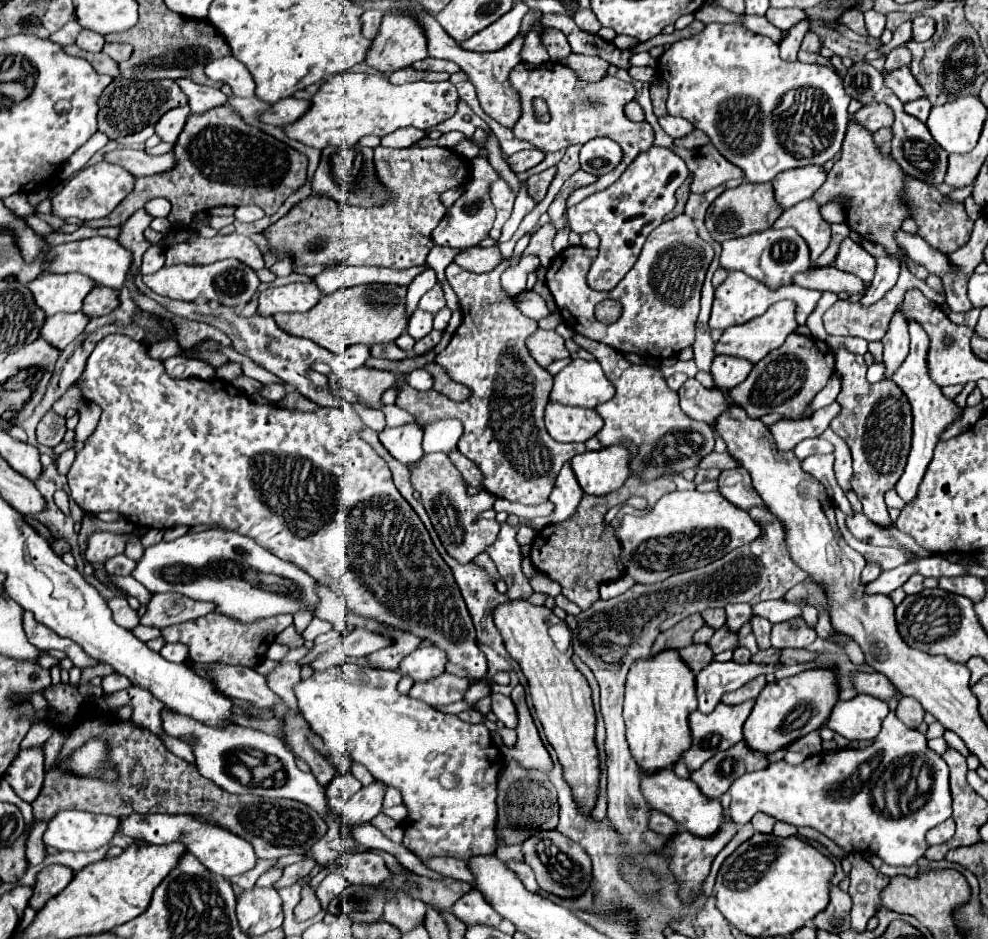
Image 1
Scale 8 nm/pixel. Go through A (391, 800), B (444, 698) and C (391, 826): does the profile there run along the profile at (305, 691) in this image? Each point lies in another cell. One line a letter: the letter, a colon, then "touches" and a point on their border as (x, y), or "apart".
A: touches (398, 792)
B: touches (422, 701)
C: touches (403, 832)

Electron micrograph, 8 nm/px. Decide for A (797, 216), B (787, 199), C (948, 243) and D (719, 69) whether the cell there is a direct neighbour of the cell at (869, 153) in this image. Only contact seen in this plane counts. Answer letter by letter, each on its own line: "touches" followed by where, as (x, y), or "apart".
A: touches (816, 201)
B: touches (821, 185)
C: touches (906, 198)
D: touches (844, 135)

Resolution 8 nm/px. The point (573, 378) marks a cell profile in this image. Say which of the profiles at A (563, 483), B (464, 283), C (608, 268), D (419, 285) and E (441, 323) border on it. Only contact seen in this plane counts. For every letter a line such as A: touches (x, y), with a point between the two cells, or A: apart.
A: apart
B: touches (551, 389)
C: apart
D: apart
E: apart

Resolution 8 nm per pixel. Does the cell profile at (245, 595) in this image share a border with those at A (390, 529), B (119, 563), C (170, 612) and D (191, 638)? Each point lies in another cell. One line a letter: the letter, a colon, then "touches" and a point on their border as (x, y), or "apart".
A: touches (269, 550)
B: touches (133, 567)
C: touches (189, 597)
D: touches (251, 621)

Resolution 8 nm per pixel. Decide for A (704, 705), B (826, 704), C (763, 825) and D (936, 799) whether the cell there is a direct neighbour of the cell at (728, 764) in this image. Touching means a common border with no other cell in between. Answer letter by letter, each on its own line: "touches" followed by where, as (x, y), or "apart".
A: apart
B: touches (754, 749)
C: apart
D: touches (747, 772)

